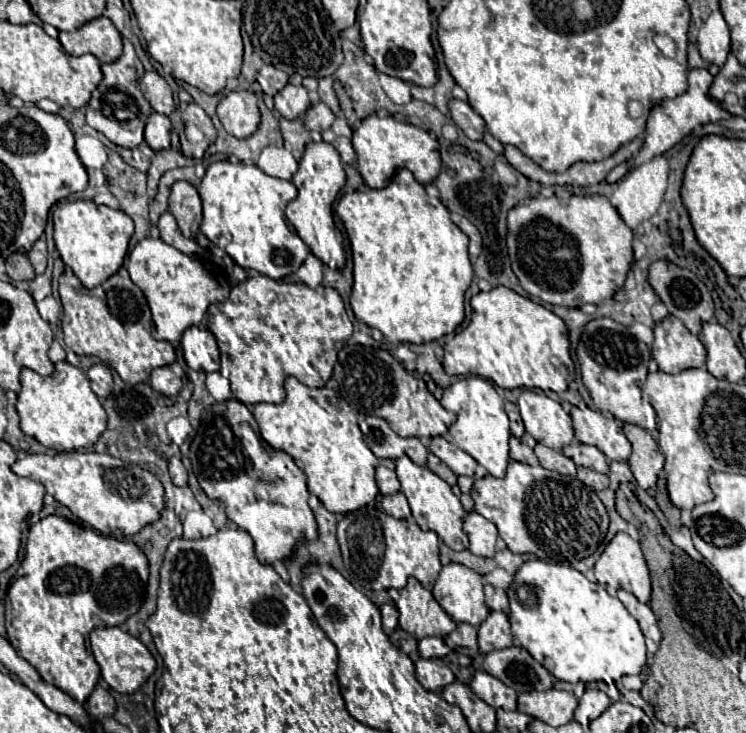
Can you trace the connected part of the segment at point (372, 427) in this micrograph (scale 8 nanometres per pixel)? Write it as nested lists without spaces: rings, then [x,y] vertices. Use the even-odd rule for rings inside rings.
[[[367,417],[361,423],[361,431],[365,435],[367,447],[379,459],[399,459],[407,455],[417,465],[427,463],[429,451],[425,445],[417,437],[399,437],[381,417]]]

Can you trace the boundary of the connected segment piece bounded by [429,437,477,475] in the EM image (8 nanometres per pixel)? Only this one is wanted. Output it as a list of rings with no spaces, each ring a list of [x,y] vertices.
[[[433,437],[429,451],[437,455],[455,475],[473,475],[475,473],[477,461],[471,455],[467,455],[465,451],[461,451],[459,447],[455,447],[453,443],[449,443],[445,437]]]

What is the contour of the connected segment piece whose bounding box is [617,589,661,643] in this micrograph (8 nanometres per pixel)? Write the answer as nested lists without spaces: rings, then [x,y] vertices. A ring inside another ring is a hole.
[[[623,589],[617,591],[617,599],[619,599],[619,601],[627,607],[627,611],[639,621],[643,635],[649,637],[649,639],[653,639],[655,643],[659,643],[659,641],[661,641],[661,631],[659,631],[659,625],[657,625],[657,619],[655,619],[655,615],[653,615],[651,607],[645,605],[645,603],[639,603],[635,595],[631,595],[631,593],[623,591]]]

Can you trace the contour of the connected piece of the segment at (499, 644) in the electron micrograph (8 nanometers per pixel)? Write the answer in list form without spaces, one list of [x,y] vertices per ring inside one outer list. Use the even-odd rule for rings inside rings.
[[[491,611],[489,617],[479,627],[479,651],[491,653],[495,649],[505,649],[513,645],[513,633],[509,619],[501,611]]]

